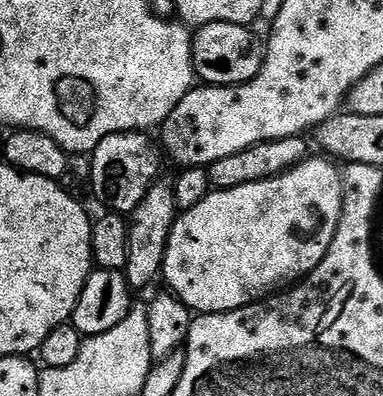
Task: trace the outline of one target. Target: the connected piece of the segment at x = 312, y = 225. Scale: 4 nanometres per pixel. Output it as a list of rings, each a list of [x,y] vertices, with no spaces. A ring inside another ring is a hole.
[[[305,159],[301,165],[296,165],[293,169],[289,169],[287,173],[281,173],[280,176],[272,177],[268,181],[255,181],[254,183],[246,183],[242,187],[218,189],[209,192],[208,197],[202,199],[202,203],[198,203],[198,207],[183,210],[177,216],[176,222],[172,224],[162,270],[162,281],[169,285],[165,286],[170,290],[172,296],[178,298],[182,304],[191,309],[193,314],[196,315],[229,313],[235,309],[252,305],[255,301],[262,301],[266,297],[273,296],[277,291],[303,281],[309,273],[312,273],[314,267],[318,267],[318,263],[322,263],[322,259],[334,239],[338,219],[342,215],[342,203],[344,202],[344,179],[341,170],[339,168],[336,170],[335,167],[337,168],[337,166],[331,160],[312,160]]]

